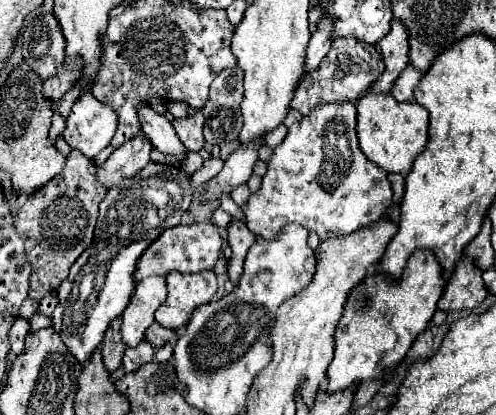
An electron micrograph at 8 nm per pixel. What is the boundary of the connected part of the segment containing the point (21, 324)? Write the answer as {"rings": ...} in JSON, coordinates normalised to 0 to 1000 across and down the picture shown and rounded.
{"rings":[[[32,766],[28,786],[20,790],[20,805],[16,805],[16,810],[20,810],[20,848],[24,848],[28,858],[44,848],[44,839],[48,839],[48,814],[52,814],[56,795],[60,795],[60,776],[48,771],[48,766]]]}

